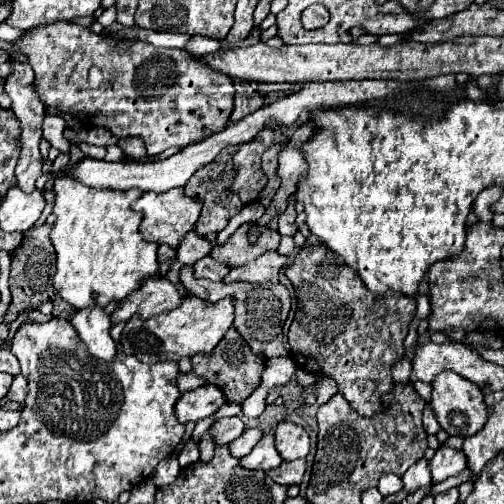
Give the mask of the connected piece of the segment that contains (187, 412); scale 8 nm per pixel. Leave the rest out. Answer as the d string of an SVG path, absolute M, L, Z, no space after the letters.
M202 386L190 392L184 392L176 404L176 418L182 424L198 422L202 418L212 416L226 402L224 394L216 386Z

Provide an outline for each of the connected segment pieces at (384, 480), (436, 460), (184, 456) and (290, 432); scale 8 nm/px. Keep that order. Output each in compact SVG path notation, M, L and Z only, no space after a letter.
M384 474L380 478L380 484L378 484L378 490L382 496L390 496L390 494L396 494L402 490L402 480L400 476L396 474Z
M442 444L434 458L430 460L430 470L432 470L432 480L438 484L450 476L460 474L466 468L466 456L462 450L454 450L448 444Z
M193 439L186 442L184 448L178 454L178 462L181 468L187 468L198 461L200 456L198 445L199 443Z
M280 422L276 426L276 450L282 456L282 460L298 460L306 458L310 450L310 438L306 430L292 422Z

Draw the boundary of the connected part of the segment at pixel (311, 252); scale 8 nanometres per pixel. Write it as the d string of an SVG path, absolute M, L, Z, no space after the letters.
M320 242L302 246L284 274L294 284L298 298L298 310L288 330L294 362L308 372L332 376L338 392L360 416L382 412L380 396L392 388L390 368L404 356L402 344L414 320L416 302L392 290L386 294L370 292L344 258Z

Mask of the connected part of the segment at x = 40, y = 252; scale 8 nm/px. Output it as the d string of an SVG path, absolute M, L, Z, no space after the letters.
M42 224L38 228L32 228L24 234L22 244L10 254L12 256L12 266L10 266L10 292L12 292L12 302L10 308L4 316L6 324L12 324L18 314L24 310L34 310L44 302L54 300L54 286L52 286L52 276L56 272L56 252L50 242L50 226Z

